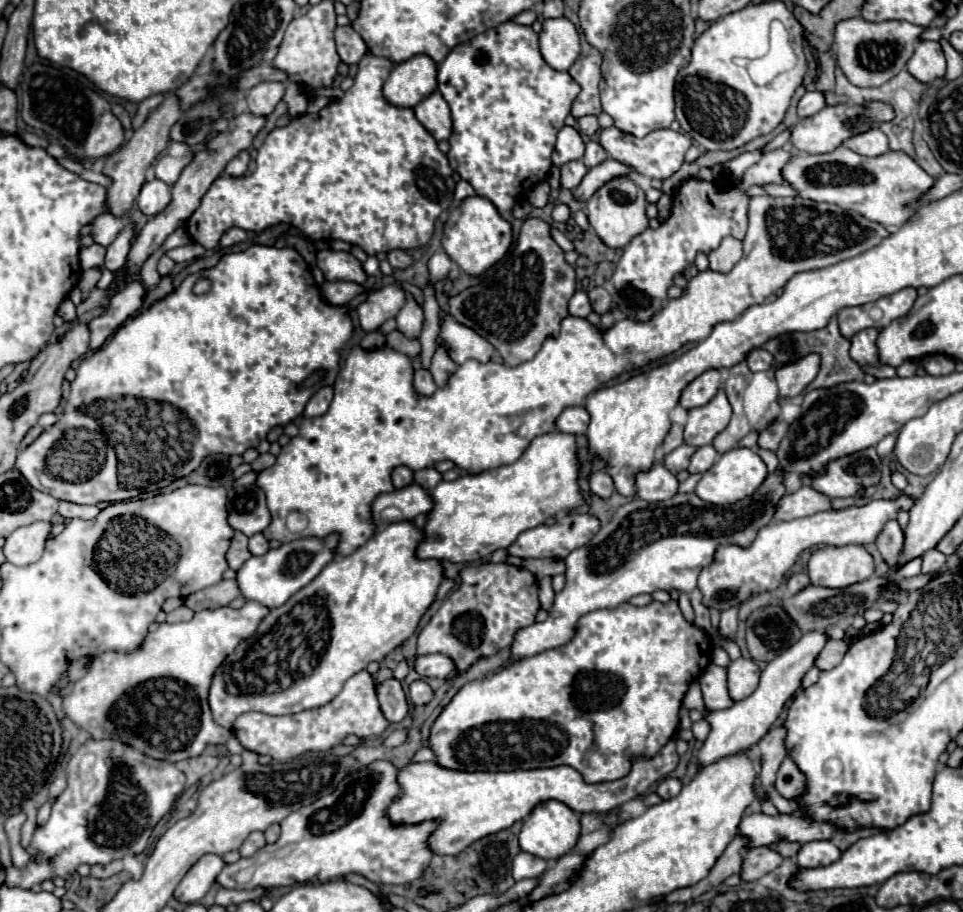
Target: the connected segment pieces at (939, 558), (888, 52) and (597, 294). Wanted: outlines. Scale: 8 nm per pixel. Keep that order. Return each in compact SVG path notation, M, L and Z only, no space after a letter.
M930 549L926 555L924 555L924 561L922 561L922 573L934 573L934 571L940 571L944 565L946 565L946 555L942 555L938 549Z
M862 17L844 19L836 25L836 59L844 75L856 87L878 87L898 75L910 55L914 53L916 39L928 27L920 27L908 21L882 21L870 23Z
M592 287L588 291L588 297L590 297L590 303L592 303L592 309L598 315L606 313L612 307L612 297L610 297L610 293L604 287Z

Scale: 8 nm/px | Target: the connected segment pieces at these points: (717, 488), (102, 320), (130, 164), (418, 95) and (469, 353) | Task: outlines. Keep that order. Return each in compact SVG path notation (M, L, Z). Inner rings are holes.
M734 447L734 449L726 451L720 457L720 461L714 463L702 475L702 479L696 485L696 495L708 503L714 503L714 505L730 505L730 503L744 499L746 495L752 495L762 485L766 475L768 475L766 463L758 457L758 453L754 453L748 447Z
M128 281L122 289L118 289L112 297L110 297L110 305L106 307L106 311L98 317L94 317L88 325L90 325L90 349L100 349L102 343L128 319L132 317L140 305L142 305L142 297L144 297L144 287L138 281Z
M170 91L164 101L146 117L146 121L134 131L134 135L130 137L130 141L126 145L122 145L116 153L112 153L112 157L106 159L102 173L108 175L112 179L112 187L108 187L108 211L112 211L118 217L124 217L126 211L132 207L134 199L138 197L144 177L146 177L146 169L156 161L156 157L166 149L170 137L170 127L180 119L182 109L180 109L180 101L176 97L174 91Z
M428 55L398 63L384 83L384 97L398 107L414 107L438 87L438 65Z
M452 317L444 319L440 327L438 343L442 343L450 351L450 357L458 365L468 359L478 359L480 363L486 363L494 353L494 347L486 339L470 331L466 325L460 325Z

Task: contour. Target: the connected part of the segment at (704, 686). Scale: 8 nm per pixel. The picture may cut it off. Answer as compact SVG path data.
M710 663L700 677L700 689L702 689L704 705L710 711L728 709L734 703L728 695L728 689L726 689L726 669L724 667Z

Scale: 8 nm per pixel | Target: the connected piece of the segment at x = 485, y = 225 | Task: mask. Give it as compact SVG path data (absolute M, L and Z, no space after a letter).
M474 195L470 199L464 199L444 223L442 247L450 255L450 259L456 261L458 267L468 275L480 275L486 269L490 269L496 261L504 257L510 245L512 245L510 223L498 213L498 209L486 197Z

